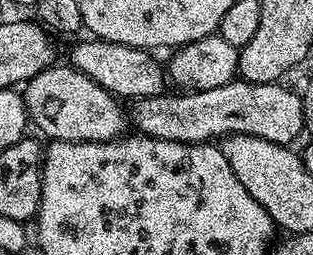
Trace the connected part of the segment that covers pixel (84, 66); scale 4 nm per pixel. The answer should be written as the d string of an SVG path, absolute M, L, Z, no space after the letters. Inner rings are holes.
M84 37L81 43L73 45L70 63L77 71L82 72L86 77L90 77L90 81L102 85L102 89L106 89L117 99L135 101L165 94L165 68L152 55L155 54L151 50L142 47L131 47L121 43L111 43L105 39Z

